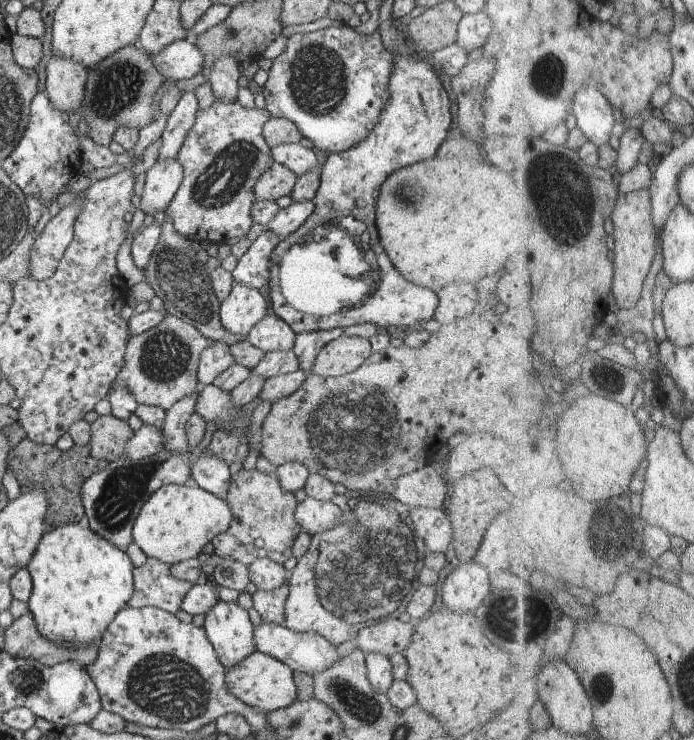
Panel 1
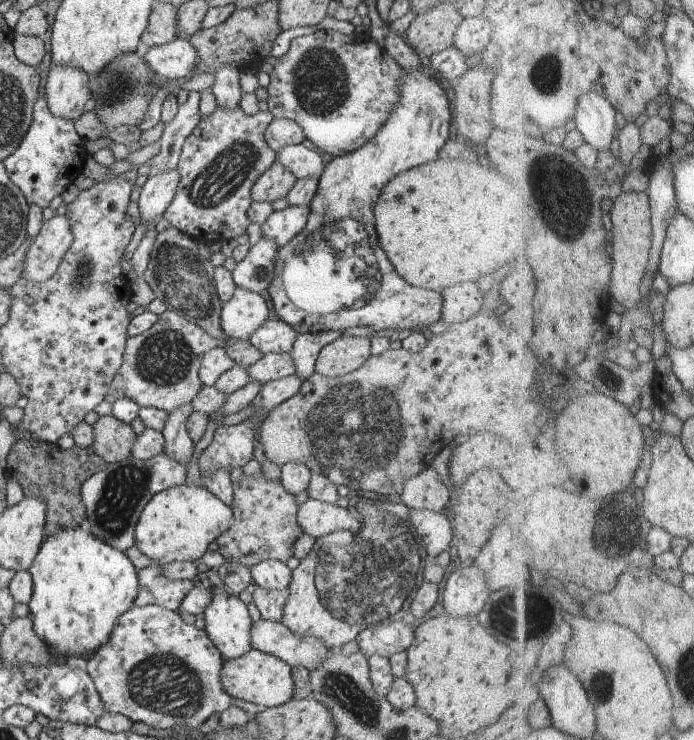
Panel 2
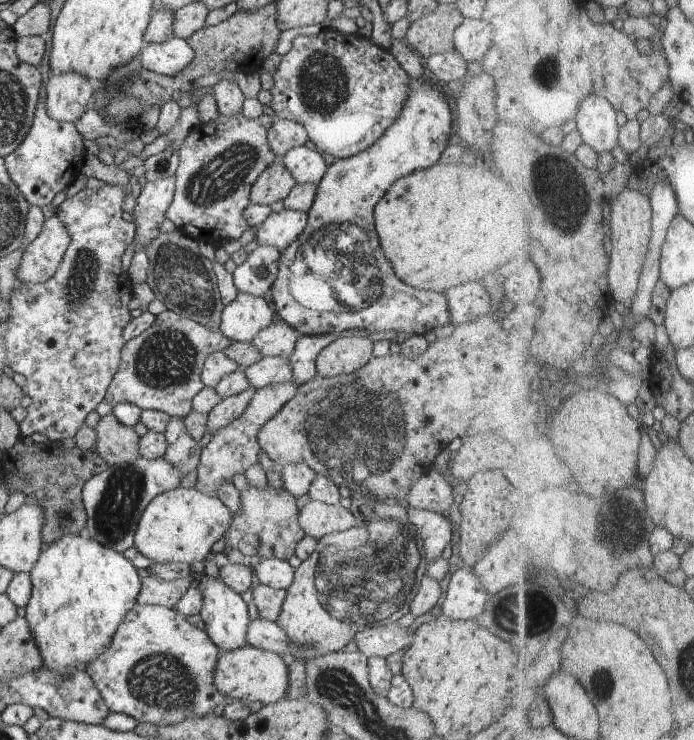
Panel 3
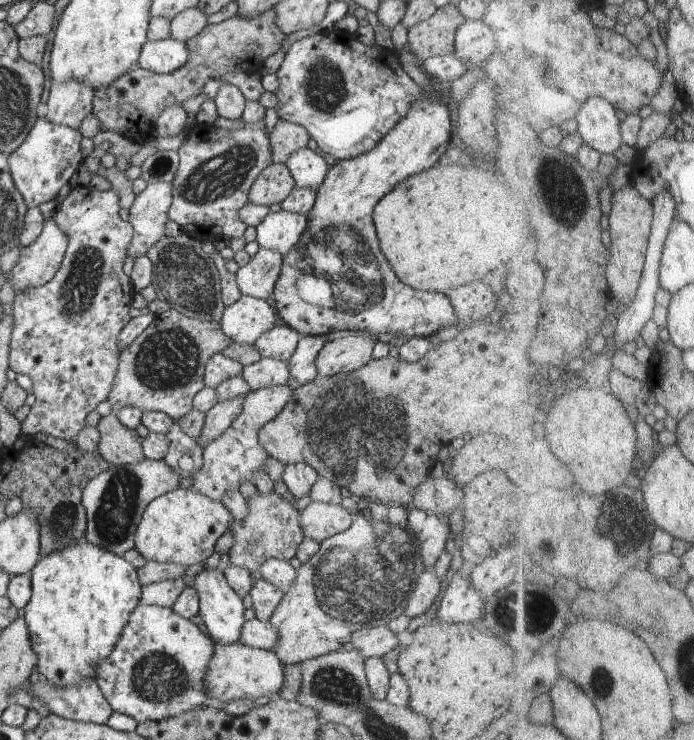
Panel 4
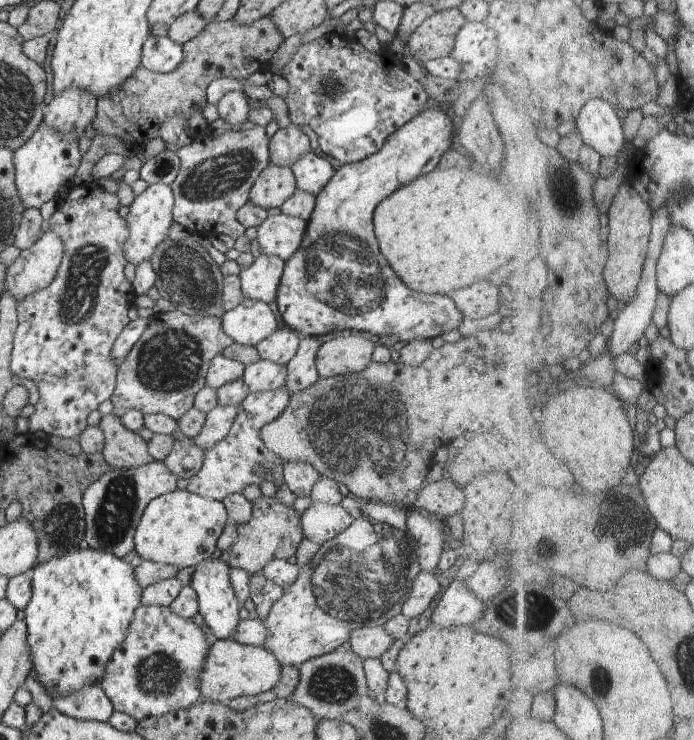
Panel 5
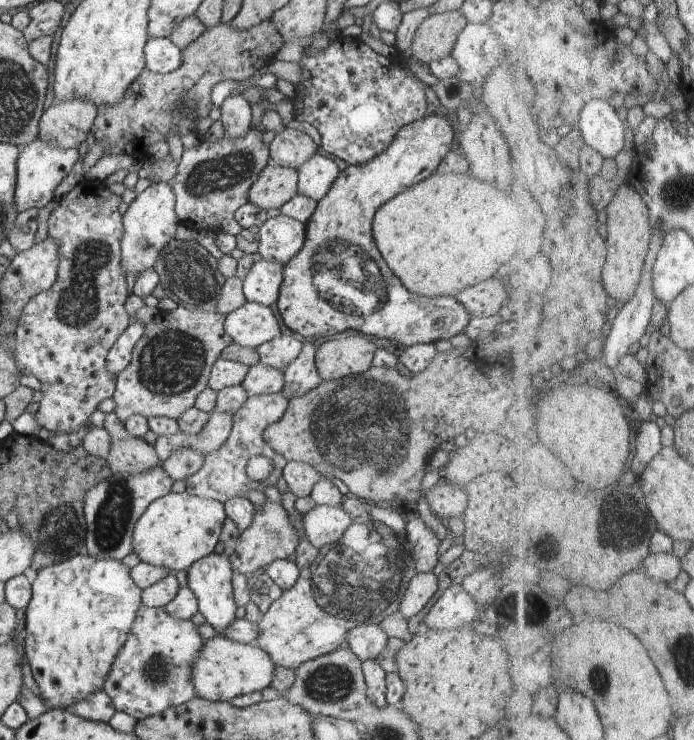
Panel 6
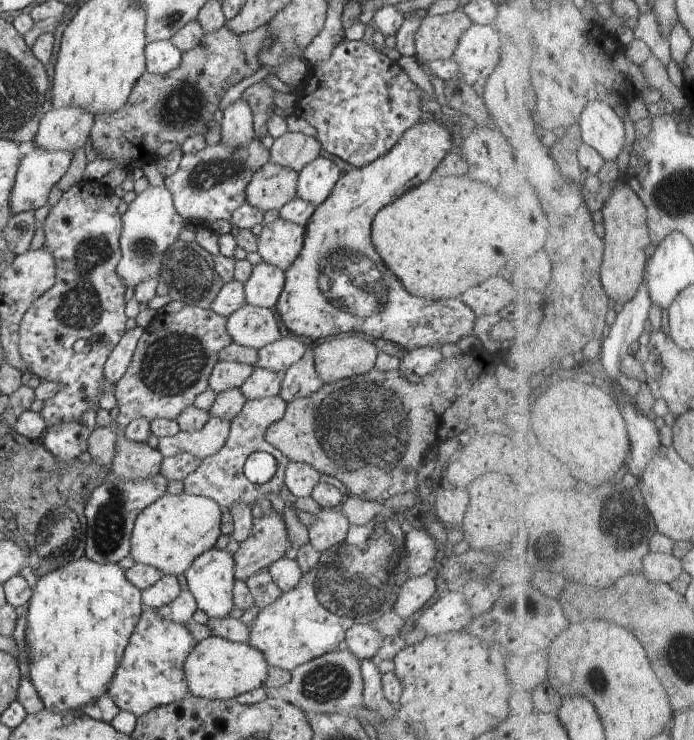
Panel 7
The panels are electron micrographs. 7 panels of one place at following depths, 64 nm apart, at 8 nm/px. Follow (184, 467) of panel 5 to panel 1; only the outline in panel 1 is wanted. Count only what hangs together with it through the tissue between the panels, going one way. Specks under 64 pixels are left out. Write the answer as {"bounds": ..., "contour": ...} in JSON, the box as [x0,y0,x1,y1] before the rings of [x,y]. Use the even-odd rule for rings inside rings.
{"bounds":[161,383,205,454],"contour":[[[203,383],[196,385],[196,392],[190,396],[184,396],[172,408],[166,411],[164,426],[161,428],[166,437],[165,448],[170,452],[189,454],[186,426],[188,419],[195,413],[195,404],[199,392],[205,387]]]}

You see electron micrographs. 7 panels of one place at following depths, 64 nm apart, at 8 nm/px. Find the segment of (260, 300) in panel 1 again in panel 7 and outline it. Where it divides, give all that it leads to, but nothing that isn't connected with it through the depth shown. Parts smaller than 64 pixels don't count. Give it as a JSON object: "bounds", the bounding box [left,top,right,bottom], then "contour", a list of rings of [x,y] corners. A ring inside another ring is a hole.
{"bounds":[226,304,282,350],"contour":[[[248,304],[227,318],[226,330],[234,343],[256,350],[280,340],[282,336],[270,309]]]}

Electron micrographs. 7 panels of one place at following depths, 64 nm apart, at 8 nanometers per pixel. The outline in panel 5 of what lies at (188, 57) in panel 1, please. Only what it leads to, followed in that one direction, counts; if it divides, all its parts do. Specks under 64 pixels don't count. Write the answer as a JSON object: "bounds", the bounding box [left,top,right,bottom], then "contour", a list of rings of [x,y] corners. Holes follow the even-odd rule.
{"bounds":[141,37,184,73],"contour":[[[150,37],[141,53],[141,67],[149,72],[170,73],[184,61],[183,46],[169,37]]]}

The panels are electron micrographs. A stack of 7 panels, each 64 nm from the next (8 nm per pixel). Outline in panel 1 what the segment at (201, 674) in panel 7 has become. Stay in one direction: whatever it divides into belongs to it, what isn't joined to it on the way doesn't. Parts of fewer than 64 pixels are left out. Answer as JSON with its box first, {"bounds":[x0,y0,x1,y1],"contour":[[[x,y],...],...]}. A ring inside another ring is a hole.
{"bounds":[226,651,299,712],"contour":[[[254,651],[232,668],[226,668],[226,688],[230,694],[255,709],[270,712],[290,706],[299,696],[293,670],[275,657]]]}

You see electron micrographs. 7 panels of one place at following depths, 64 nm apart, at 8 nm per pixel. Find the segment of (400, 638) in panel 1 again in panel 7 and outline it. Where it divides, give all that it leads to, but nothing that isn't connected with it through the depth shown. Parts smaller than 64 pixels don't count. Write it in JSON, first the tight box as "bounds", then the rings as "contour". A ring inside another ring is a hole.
{"bounds":[345,622,380,661],"contour":[[[359,622],[348,628],[345,636],[346,646],[360,661],[370,660],[380,648],[380,636],[369,622]]]}

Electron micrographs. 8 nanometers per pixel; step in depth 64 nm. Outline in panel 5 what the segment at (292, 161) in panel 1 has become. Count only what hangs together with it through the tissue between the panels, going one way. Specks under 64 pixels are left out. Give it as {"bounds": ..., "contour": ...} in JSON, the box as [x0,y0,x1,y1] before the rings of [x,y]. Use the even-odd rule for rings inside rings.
{"bounds":[292,151,334,196],"contour":[[[314,151],[304,153],[292,166],[297,189],[316,196],[334,176],[334,169],[326,158],[320,158]]]}

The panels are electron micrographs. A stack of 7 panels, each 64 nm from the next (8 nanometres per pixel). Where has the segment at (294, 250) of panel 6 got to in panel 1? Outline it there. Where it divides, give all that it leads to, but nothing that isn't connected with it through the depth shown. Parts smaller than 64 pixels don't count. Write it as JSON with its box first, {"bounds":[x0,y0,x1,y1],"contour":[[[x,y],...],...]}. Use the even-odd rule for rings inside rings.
{"bounds":[264,201,314,240],"contour":[[[314,201],[292,202],[288,207],[279,209],[276,216],[265,225],[264,230],[274,232],[280,240],[288,238],[308,220],[313,213]]]}

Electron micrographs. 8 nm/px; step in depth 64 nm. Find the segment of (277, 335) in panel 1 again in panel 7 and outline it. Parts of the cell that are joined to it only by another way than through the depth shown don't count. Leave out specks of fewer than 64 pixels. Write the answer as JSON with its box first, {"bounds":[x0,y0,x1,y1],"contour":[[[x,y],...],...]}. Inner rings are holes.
{"bounds":[254,333,308,374],"contour":[[[289,333],[284,338],[281,337],[280,340],[257,350],[258,360],[254,367],[265,368],[270,372],[283,374],[292,364],[302,360],[302,356],[306,354],[308,347],[308,341]]]}

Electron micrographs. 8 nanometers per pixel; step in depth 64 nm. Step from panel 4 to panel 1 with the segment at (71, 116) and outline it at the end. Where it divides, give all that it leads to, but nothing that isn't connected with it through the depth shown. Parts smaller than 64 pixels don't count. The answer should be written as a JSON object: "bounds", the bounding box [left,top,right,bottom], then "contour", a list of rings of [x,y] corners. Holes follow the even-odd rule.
{"bounds":[46,55,88,113],"contour":[[[52,55],[46,66],[46,89],[50,104],[60,112],[80,113],[88,80],[87,68],[70,58]]]}

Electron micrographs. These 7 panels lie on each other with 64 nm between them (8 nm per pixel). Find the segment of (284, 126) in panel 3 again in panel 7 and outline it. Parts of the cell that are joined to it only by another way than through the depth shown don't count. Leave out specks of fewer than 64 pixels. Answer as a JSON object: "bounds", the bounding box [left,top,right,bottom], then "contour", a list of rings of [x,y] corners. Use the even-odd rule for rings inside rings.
{"bounds":[269,132,321,172],"contour":[[[289,132],[273,140],[269,150],[269,160],[280,166],[300,172],[310,162],[320,156],[321,143],[303,133]]]}

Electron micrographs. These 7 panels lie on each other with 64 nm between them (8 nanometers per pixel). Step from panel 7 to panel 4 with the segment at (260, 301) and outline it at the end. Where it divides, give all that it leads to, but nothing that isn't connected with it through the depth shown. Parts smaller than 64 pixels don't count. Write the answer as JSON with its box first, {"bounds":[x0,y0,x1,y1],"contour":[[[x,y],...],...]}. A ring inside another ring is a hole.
{"bounds":[235,247,283,300],"contour":[[[260,247],[250,262],[235,274],[241,294],[268,300],[274,294],[282,263],[283,256],[279,252]]]}

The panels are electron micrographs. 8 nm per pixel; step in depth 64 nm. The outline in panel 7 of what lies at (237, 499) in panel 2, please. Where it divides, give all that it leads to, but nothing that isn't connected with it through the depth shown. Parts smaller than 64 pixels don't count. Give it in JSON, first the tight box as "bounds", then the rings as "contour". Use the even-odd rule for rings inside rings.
{"bounds":[234,508,292,581],"contour":[[[273,508],[266,516],[257,513],[253,519],[250,536],[243,543],[240,543],[240,548],[234,553],[235,580],[246,581],[258,571],[269,568],[273,562],[284,557],[288,548],[291,547],[292,542],[288,538],[288,527],[283,516],[275,512]]]}

